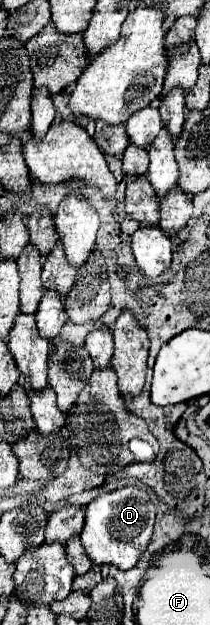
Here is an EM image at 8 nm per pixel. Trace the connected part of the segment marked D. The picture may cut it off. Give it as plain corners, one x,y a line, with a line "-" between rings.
125,485
125,487
119,487
115,491
101,493
97,499
93,499
87,505
85,525
83,525
83,531
81,531
81,543
85,547
85,553
89,555
89,559
95,565
109,563
109,565
115,565
115,567
127,571
127,569
135,567
141,553
149,545
151,535
153,535
153,523
155,523
155,505
153,505
149,493
145,489
137,489
137,485

